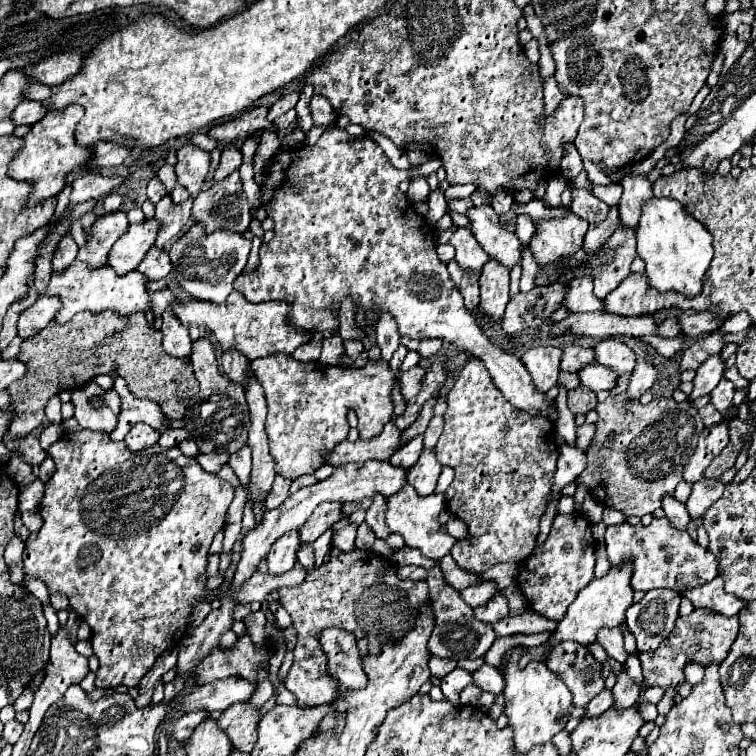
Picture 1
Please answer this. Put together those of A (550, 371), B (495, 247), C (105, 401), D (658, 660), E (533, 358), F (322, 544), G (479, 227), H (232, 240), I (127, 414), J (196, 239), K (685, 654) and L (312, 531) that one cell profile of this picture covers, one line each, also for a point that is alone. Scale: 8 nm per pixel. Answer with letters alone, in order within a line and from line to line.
A E
B G
C
D K
F
H J
I
L

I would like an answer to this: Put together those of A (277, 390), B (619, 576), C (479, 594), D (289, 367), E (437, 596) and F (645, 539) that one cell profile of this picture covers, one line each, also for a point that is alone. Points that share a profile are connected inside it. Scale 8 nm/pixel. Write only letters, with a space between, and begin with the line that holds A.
A D
B
C
E
F

